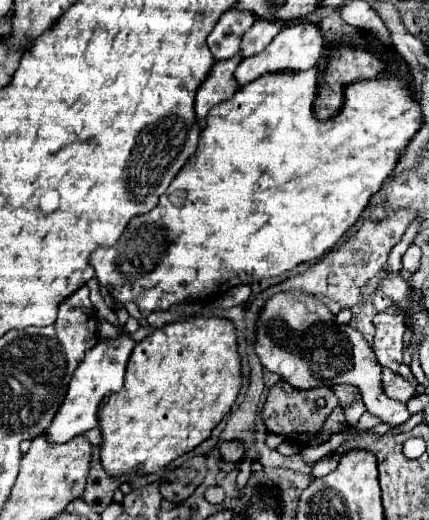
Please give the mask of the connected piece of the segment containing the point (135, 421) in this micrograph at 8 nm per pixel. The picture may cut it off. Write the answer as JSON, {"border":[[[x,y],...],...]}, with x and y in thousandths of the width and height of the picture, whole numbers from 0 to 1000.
{"border":[[[443,608],[387,623],[373,635],[364,631],[350,646],[312,665],[284,750],[252,758],[228,796],[233,827],[242,838],[233,885],[252,912],[354,912],[490,842],[490,831],[536,792],[564,746],[564,700],[550,642],[550,627],[531,612]]]}

